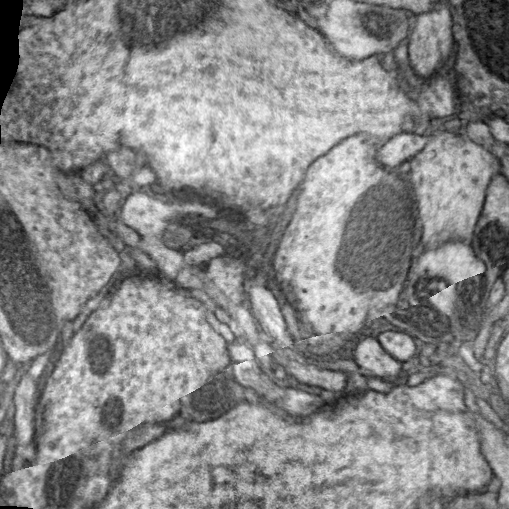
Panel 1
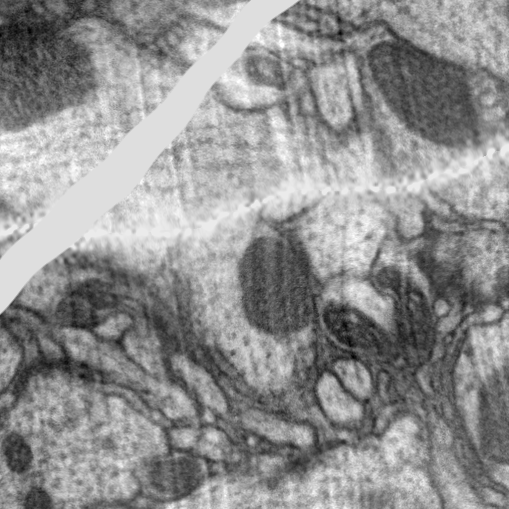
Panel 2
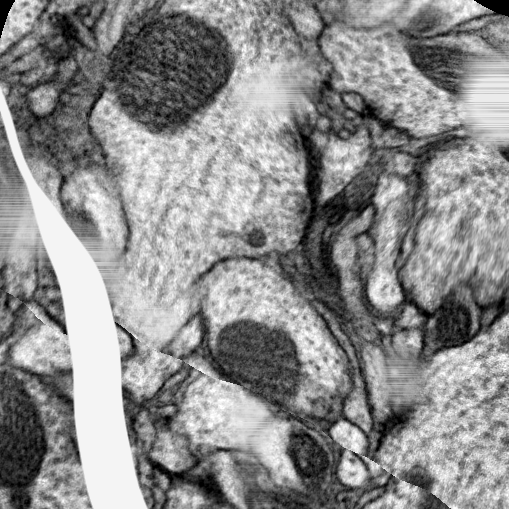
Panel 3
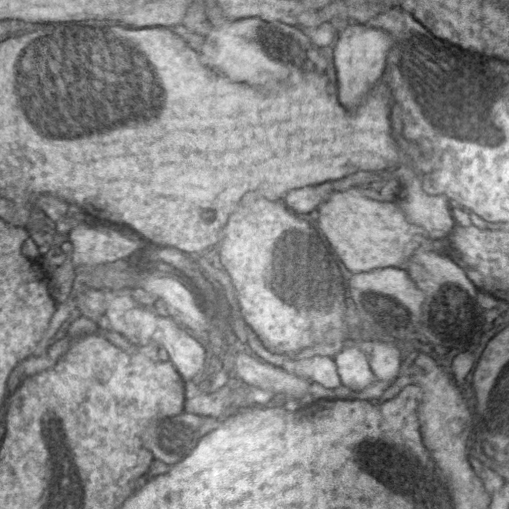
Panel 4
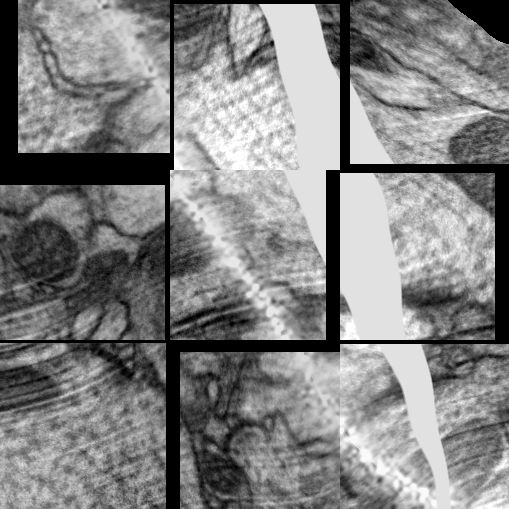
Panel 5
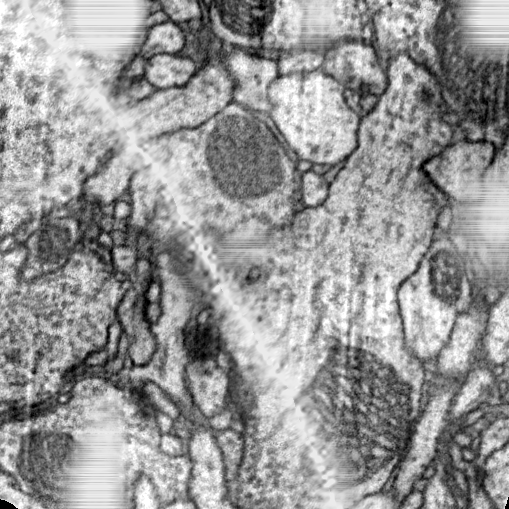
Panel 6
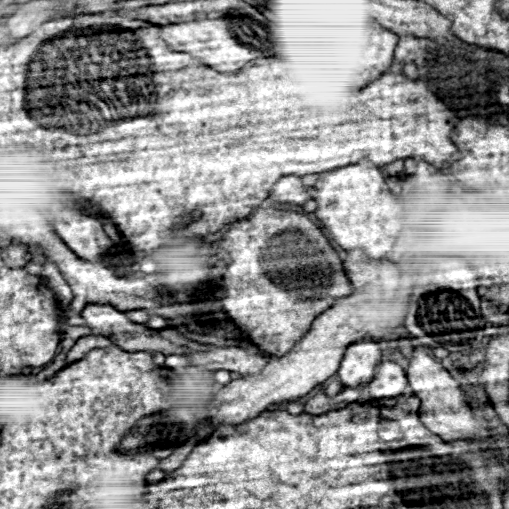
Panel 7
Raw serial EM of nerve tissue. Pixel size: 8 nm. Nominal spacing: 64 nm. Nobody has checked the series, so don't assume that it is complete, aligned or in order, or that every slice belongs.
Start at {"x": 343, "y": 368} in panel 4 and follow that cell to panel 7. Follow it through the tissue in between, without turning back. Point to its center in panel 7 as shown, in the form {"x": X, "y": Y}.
{"x": 357, "y": 364}

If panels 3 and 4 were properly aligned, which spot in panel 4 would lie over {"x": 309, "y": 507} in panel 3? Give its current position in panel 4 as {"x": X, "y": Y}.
{"x": 438, "y": 331}

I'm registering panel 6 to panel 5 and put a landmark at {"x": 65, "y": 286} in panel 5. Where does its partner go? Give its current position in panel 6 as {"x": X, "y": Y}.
{"x": 211, "y": 15}

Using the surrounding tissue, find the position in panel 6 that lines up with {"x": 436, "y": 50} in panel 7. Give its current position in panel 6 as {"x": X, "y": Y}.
{"x": 492, "y": 102}

